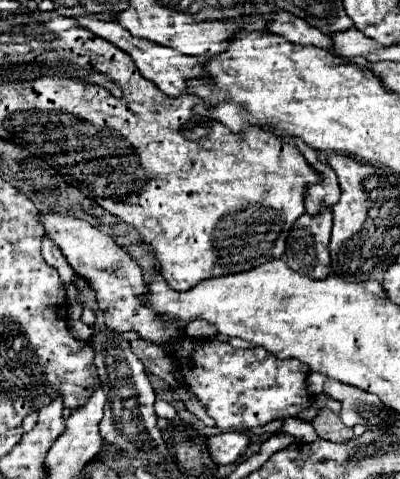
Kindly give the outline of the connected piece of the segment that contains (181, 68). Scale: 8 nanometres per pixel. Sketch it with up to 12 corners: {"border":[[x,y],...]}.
{"border":[[77,22],[125,50],[171,98],[205,70],[193,56],[135,38],[119,22]]}

